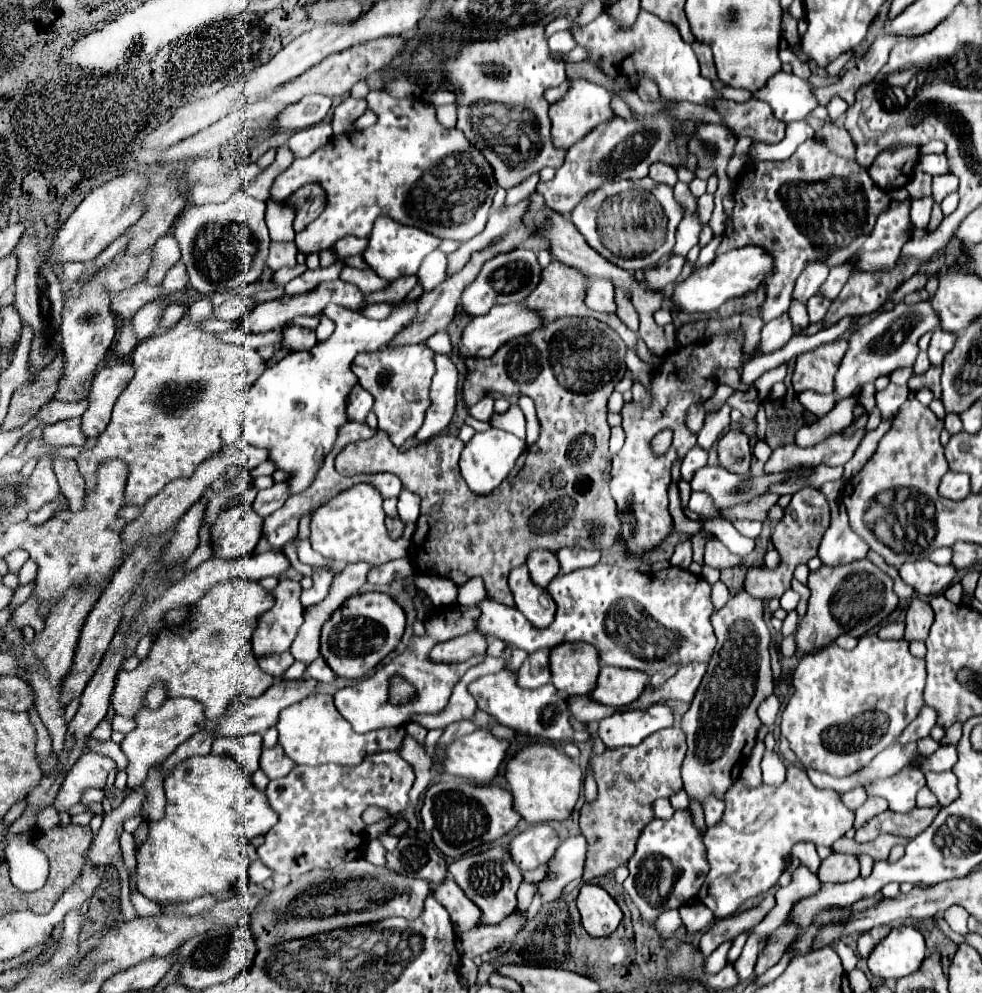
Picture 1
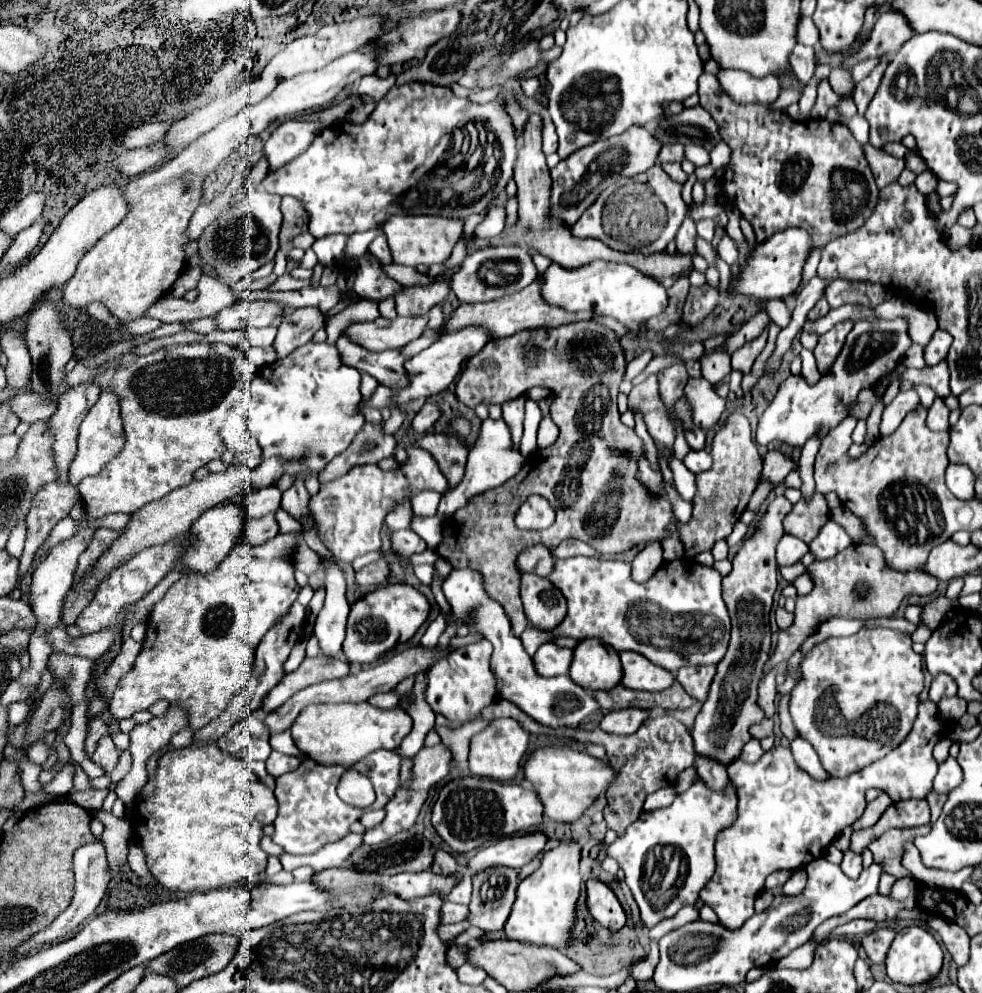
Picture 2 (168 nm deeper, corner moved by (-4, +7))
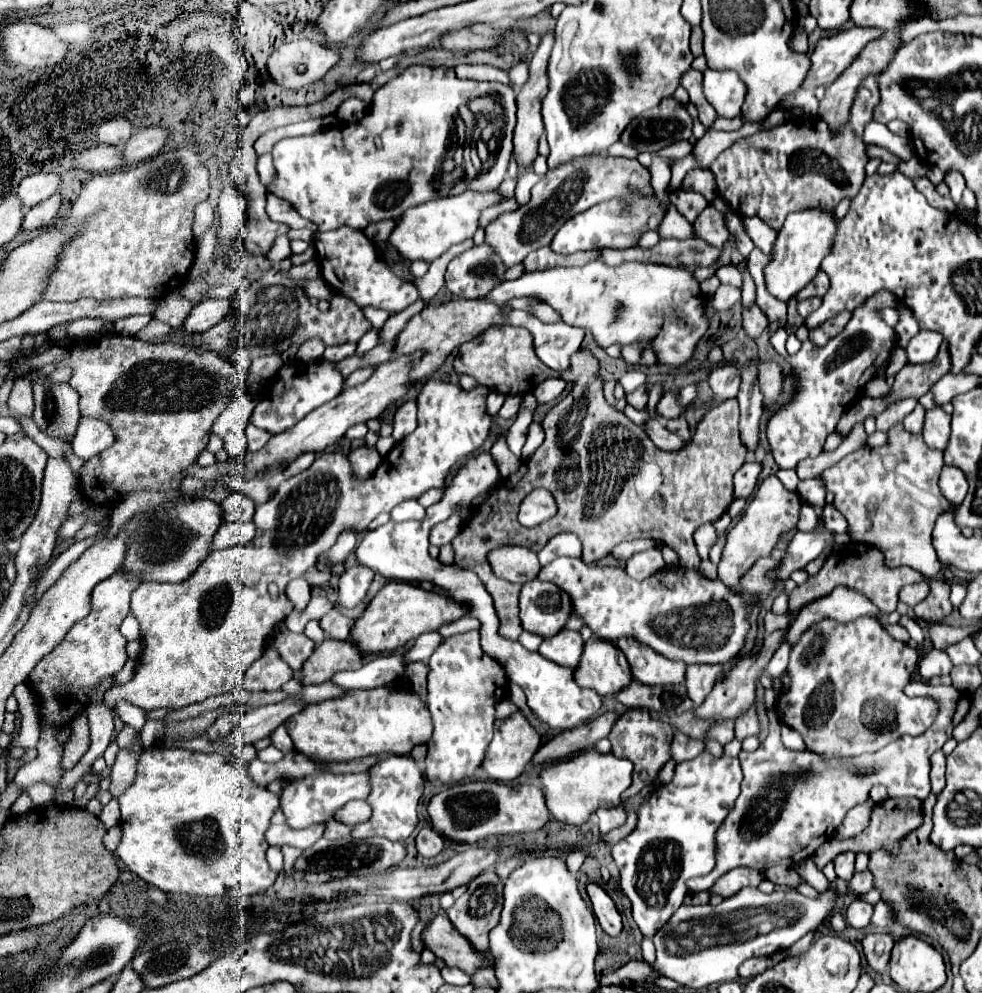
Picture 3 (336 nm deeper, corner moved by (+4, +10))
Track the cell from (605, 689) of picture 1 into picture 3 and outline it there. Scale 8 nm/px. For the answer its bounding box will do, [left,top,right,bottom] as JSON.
[615,637,685,685]

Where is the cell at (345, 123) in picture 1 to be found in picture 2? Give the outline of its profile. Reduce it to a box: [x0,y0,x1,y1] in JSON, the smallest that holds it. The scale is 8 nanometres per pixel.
[357,74,396,100]

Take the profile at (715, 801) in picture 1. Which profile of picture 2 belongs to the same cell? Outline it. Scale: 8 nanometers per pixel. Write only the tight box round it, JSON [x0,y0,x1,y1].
[695,758,729,792]

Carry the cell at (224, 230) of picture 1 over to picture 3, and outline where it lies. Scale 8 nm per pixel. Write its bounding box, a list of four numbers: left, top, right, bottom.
[267,193,319,235]

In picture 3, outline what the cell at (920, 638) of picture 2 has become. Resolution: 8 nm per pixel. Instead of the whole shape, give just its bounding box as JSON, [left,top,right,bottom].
[883,624,910,643]

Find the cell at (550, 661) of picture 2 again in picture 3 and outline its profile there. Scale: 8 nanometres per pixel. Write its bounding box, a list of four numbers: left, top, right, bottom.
[539,629,583,667]

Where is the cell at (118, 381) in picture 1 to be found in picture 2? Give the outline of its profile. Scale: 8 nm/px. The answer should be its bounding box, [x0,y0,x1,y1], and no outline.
[69,388,123,486]

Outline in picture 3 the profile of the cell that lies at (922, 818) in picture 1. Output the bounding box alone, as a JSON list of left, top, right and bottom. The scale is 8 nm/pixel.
[811,799,923,869]

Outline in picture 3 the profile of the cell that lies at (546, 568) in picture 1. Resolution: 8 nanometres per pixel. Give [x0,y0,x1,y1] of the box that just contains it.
[487,545,541,585]

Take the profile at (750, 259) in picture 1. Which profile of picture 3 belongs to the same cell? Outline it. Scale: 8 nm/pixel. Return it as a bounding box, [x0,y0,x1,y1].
[765,207,837,301]

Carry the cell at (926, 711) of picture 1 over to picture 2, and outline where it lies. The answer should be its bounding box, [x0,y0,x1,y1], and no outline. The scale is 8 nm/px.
[929,674,957,704]

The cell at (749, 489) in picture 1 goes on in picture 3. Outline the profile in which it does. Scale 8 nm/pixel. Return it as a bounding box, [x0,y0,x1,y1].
[645,419,683,451]

